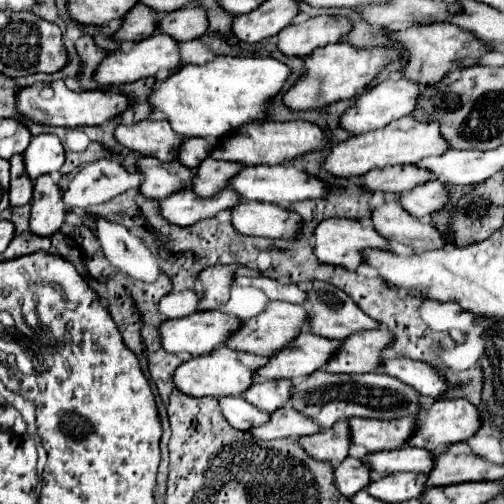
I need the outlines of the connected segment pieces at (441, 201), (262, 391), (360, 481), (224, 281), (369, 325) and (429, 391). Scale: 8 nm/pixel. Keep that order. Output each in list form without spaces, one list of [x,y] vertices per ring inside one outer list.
[[[428,180],[422,182],[418,186],[414,186],[412,190],[400,194],[398,202],[418,220],[426,220],[432,212],[440,210],[446,206],[448,202],[448,192],[444,188],[442,182],[438,180]]]
[[[262,380],[254,382],[242,398],[254,404],[262,412],[274,412],[288,400],[288,392],[292,388],[290,380]]]
[[[344,458],[334,466],[334,486],[344,496],[354,496],[354,492],[366,488],[370,484],[368,466],[356,458]]]
[[[238,264],[230,266],[210,266],[198,274],[198,280],[204,284],[202,294],[198,296],[198,310],[214,310],[220,304],[228,302],[232,272]]]
[[[316,282],[316,286],[312,290],[306,292],[306,310],[308,310],[308,330],[324,336],[324,338],[336,338],[342,340],[346,336],[350,336],[352,332],[360,332],[360,330],[372,330],[378,326],[376,320],[372,320],[370,316],[366,316],[354,302],[350,296],[346,296],[342,290],[338,290],[336,286],[328,284],[328,282]]]
[[[410,358],[384,360],[384,362],[380,362],[376,372],[398,378],[400,382],[412,386],[422,396],[436,398],[440,392],[446,390],[446,380],[432,366],[428,366],[424,362],[410,360]]]

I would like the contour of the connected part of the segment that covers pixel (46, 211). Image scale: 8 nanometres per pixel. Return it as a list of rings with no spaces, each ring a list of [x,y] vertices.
[[[40,176],[34,182],[30,232],[34,236],[52,236],[64,224],[66,208],[62,204],[58,184],[48,176]]]

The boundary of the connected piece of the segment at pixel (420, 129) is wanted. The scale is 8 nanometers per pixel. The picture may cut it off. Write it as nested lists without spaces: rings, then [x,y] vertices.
[[[406,116],[406,118],[394,120],[392,124],[380,130],[368,132],[364,136],[352,136],[332,146],[328,156],[322,162],[322,168],[336,178],[352,178],[352,176],[362,176],[364,172],[374,168],[386,168],[396,164],[416,164],[426,156],[438,156],[440,152],[446,152],[446,150],[448,146],[438,132],[438,124],[420,124],[412,120],[410,116]]]

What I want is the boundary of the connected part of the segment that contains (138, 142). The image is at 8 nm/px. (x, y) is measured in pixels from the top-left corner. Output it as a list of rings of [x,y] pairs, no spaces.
[[[142,120],[132,126],[118,124],[114,138],[128,150],[134,150],[142,156],[152,156],[164,162],[174,160],[170,148],[180,144],[184,136],[176,136],[166,120]]]

